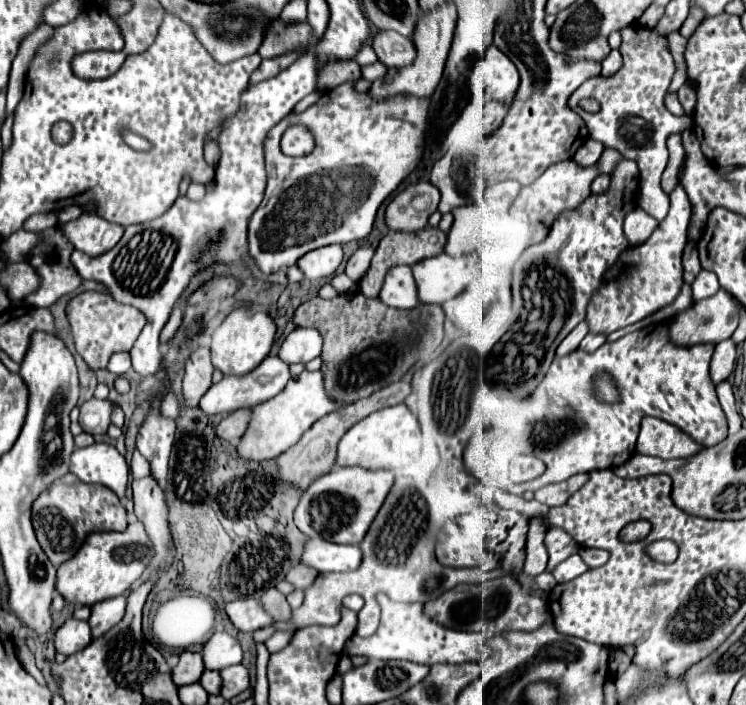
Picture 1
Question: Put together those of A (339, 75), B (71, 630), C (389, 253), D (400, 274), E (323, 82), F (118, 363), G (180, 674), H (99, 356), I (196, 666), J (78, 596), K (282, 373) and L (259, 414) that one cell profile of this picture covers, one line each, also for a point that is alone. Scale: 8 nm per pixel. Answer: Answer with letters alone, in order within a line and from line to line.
A E
B
C
D
F
G I
H
J
K
L

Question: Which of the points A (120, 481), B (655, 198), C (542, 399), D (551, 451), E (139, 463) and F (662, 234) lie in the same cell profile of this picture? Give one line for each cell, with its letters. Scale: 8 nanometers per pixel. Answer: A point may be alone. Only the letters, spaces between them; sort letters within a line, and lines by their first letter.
A
B
C D
E
F

